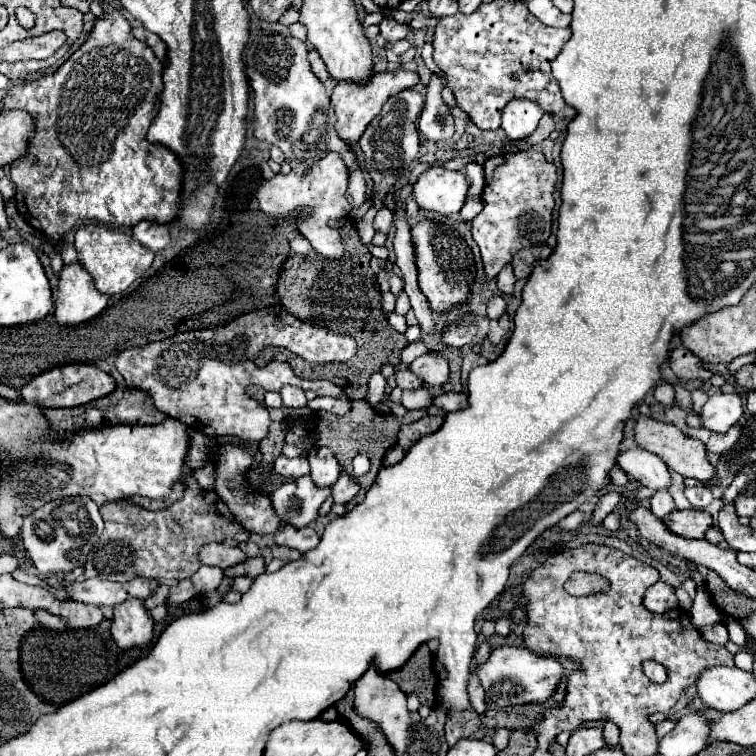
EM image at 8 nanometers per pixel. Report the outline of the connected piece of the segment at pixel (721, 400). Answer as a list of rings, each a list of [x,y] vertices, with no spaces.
[[[716,393],[702,407],[702,423],[714,433],[728,431],[744,413],[746,395],[744,393]]]

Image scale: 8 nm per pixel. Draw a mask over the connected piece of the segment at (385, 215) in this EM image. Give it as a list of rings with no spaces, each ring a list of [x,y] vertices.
[[[382,207],[382,209],[378,211],[376,219],[374,219],[374,229],[376,229],[378,233],[388,235],[390,227],[392,227],[392,211],[390,211],[390,209],[386,209],[386,207]]]

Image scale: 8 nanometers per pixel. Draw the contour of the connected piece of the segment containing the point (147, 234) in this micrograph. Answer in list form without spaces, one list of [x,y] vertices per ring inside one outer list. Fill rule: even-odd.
[[[140,221],[132,227],[132,237],[140,241],[144,247],[148,247],[154,253],[160,253],[170,243],[170,229],[168,225],[152,223],[152,221]]]

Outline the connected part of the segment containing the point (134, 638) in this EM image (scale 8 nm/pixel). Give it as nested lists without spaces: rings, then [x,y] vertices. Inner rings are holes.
[[[128,599],[114,607],[112,637],[120,649],[144,647],[152,641],[154,619],[138,599]]]

